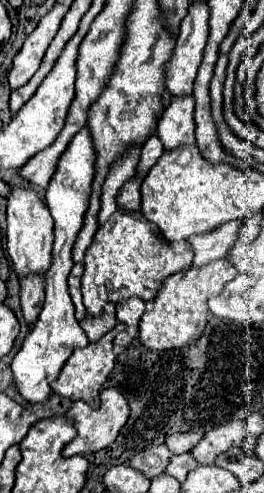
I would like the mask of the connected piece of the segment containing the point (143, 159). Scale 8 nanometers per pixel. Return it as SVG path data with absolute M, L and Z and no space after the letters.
M152 136L144 142L142 146L142 156L140 156L140 164L138 164L138 170L142 176L148 174L148 170L156 164L156 160L162 156L162 142L158 136Z

